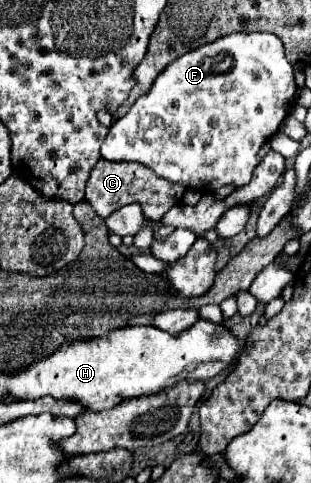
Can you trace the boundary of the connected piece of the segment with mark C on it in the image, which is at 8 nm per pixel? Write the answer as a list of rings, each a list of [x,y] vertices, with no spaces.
[[[99,158],[97,166],[91,170],[91,176],[89,176],[89,182],[85,188],[85,200],[93,206],[93,210],[101,218],[111,216],[115,210],[119,210],[125,204],[137,202],[149,220],[161,220],[169,208],[173,208],[181,202],[183,192],[185,192],[183,184],[175,184],[165,178],[159,178],[143,164],[105,162],[105,158]]]

